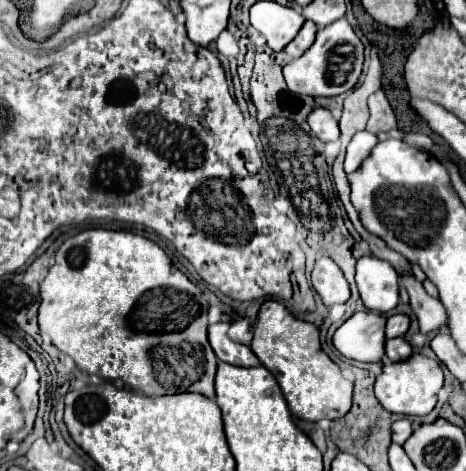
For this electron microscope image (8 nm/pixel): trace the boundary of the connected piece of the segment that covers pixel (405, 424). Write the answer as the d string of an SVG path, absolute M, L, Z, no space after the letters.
M399 419L391 425L391 439L397 445L403 445L407 441L407 437L411 435L411 421L409 419Z

